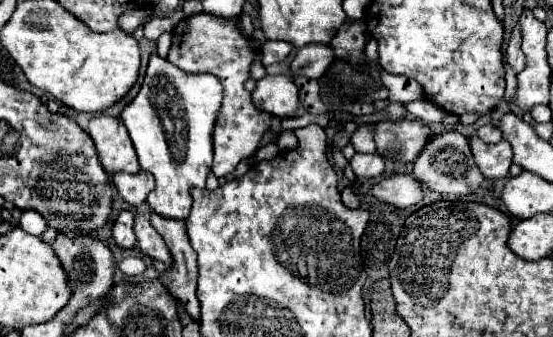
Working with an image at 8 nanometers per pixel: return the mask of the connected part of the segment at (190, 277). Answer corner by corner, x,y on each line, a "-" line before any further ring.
158,214
150,216
154,230
164,238
170,254
172,266
162,274
162,284
166,290
184,304
186,312
192,320
200,320
200,302
196,298
196,254
190,246
184,222
170,222
170,218
158,218

